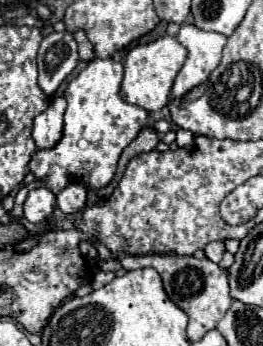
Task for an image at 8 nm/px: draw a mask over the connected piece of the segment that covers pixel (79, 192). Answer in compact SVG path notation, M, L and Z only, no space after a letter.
M69 184L57 194L57 206L63 214L77 214L85 208L87 190L81 184Z

